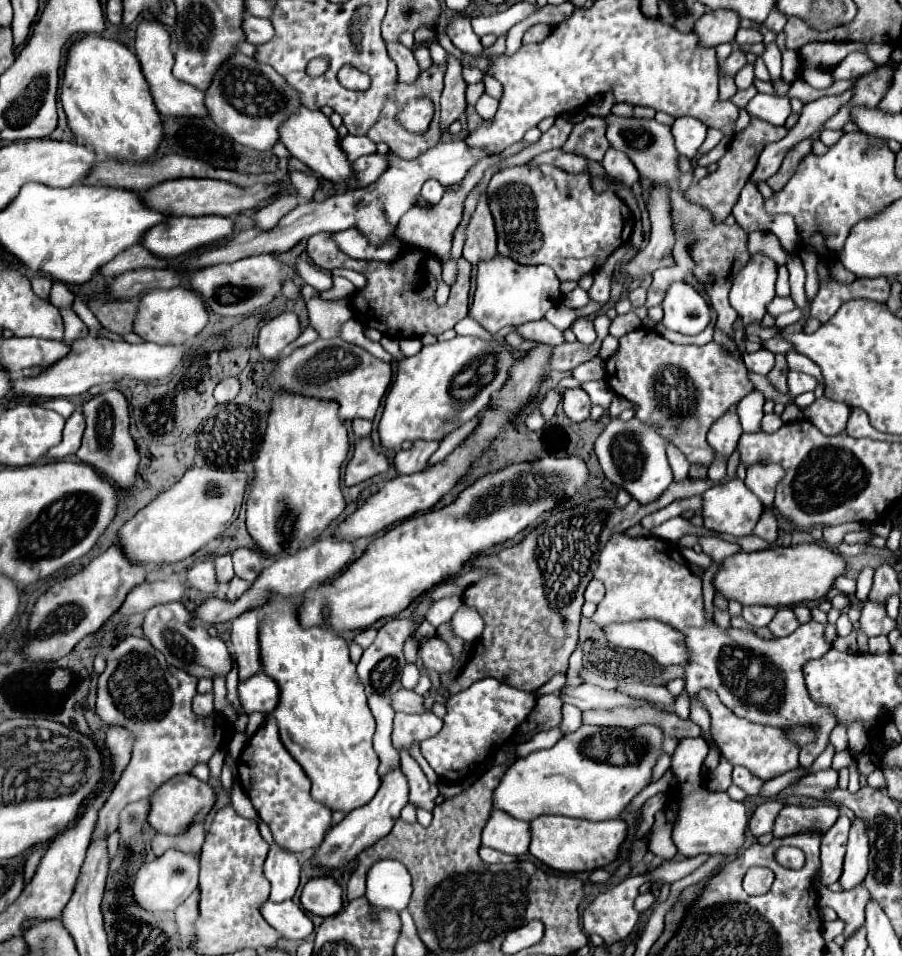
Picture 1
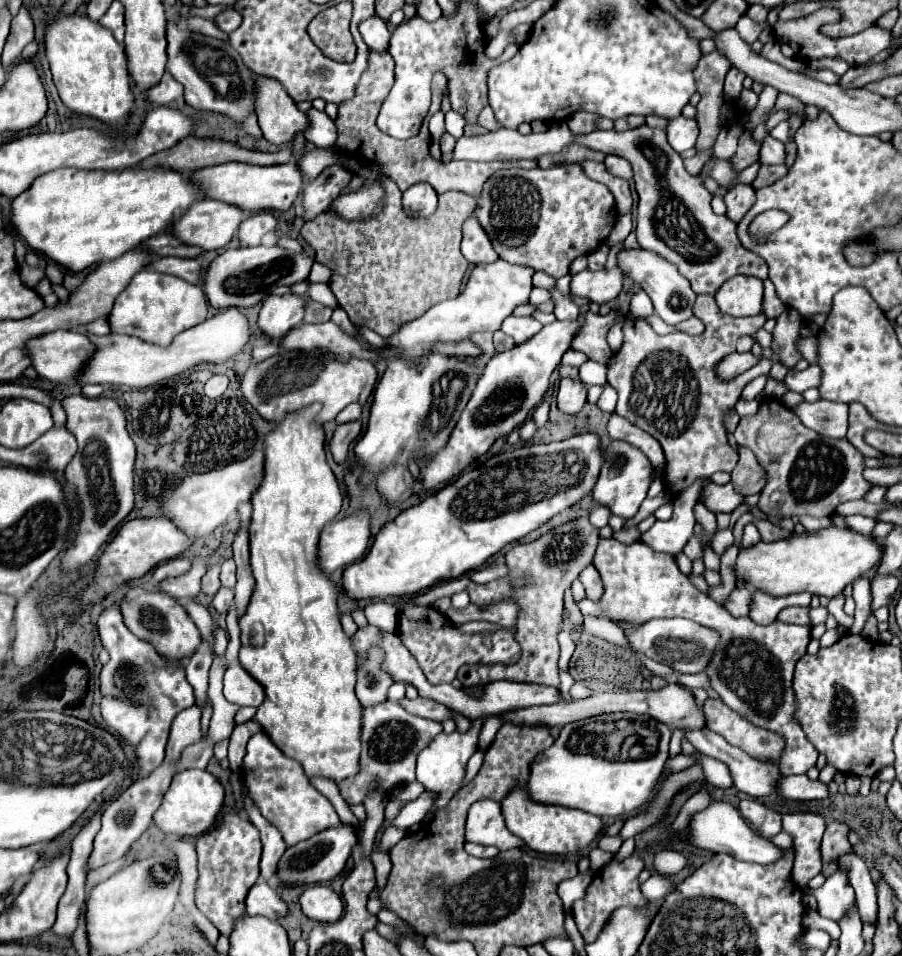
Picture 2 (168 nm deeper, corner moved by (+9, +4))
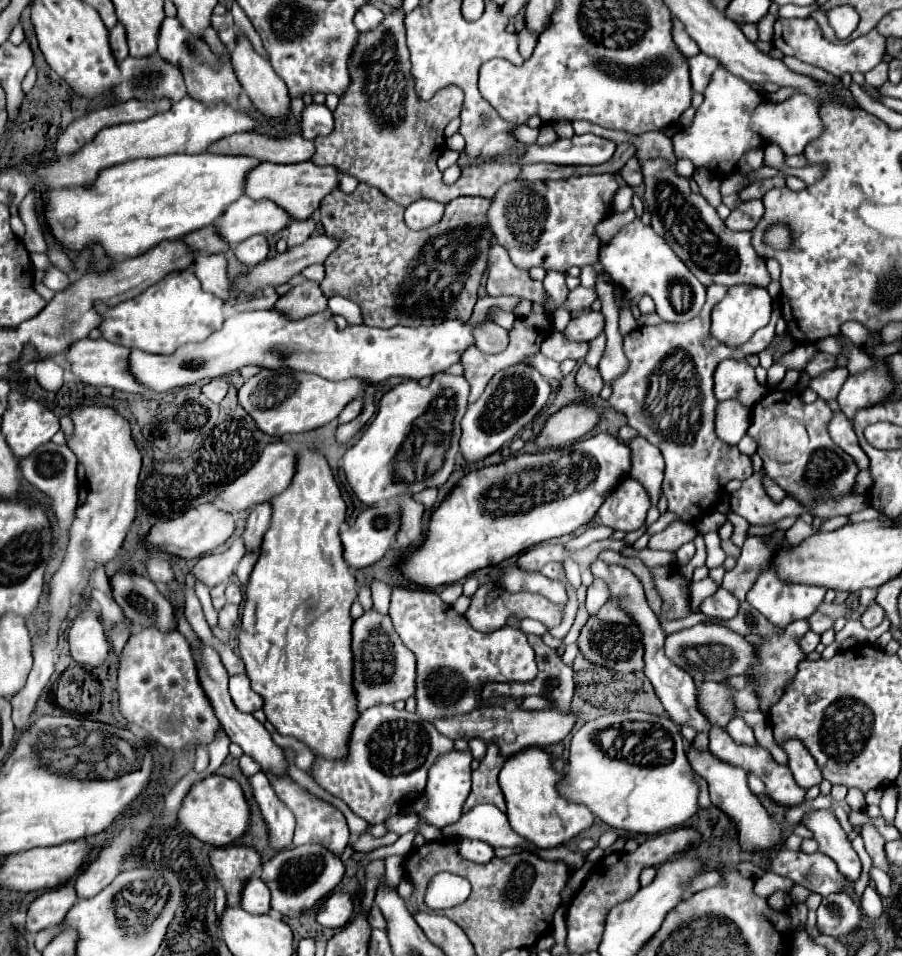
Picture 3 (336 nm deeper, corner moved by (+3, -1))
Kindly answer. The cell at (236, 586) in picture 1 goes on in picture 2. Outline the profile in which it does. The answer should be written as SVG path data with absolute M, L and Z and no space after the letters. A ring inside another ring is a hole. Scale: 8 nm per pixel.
M220 588L214 596L214 602L212 606L218 610L218 612L226 612L230 606L232 606L232 598L234 598L234 590L232 588Z

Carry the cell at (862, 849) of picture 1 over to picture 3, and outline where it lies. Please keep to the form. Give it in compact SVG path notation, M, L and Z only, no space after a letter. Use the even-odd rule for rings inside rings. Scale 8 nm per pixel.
M834 893L830 897L824 897L816 913L818 931L836 939L854 933L862 921L862 911L848 893Z

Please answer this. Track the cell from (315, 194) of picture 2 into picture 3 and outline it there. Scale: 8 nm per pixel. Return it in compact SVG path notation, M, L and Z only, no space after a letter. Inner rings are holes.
M314 217L306 219L306 221L294 221L288 231L286 231L286 241L288 241L288 249L304 243L312 233L314 233L314 227L316 227L316 221Z

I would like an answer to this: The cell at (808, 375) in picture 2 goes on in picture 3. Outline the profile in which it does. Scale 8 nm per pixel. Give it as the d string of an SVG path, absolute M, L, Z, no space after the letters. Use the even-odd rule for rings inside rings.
M836 367L832 371L826 371L818 377L814 377L808 387L814 389L818 393L818 397L822 397L824 401L832 401L832 399L838 397L846 377L848 377L848 369L846 367Z

